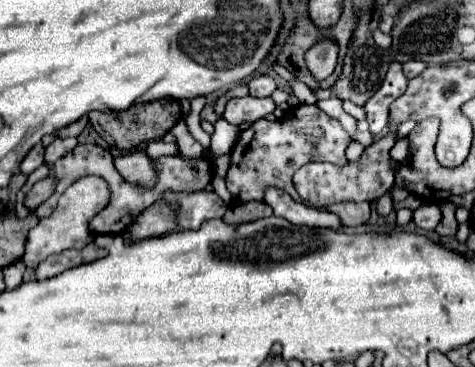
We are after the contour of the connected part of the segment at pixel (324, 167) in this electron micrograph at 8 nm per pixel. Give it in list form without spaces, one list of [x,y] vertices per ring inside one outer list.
[[[391,130],[385,138],[381,138],[379,142],[371,144],[365,148],[365,152],[361,154],[359,160],[349,162],[345,166],[337,166],[337,164],[305,164],[297,170],[293,182],[295,182],[295,190],[299,192],[302,200],[309,201],[311,206],[315,206],[315,200],[321,200],[321,208],[335,204],[335,202],[343,202],[343,200],[355,200],[355,202],[373,202],[379,196],[383,196],[391,186],[393,186],[393,168],[391,168],[391,158],[389,158],[389,150],[395,144],[395,130]]]

